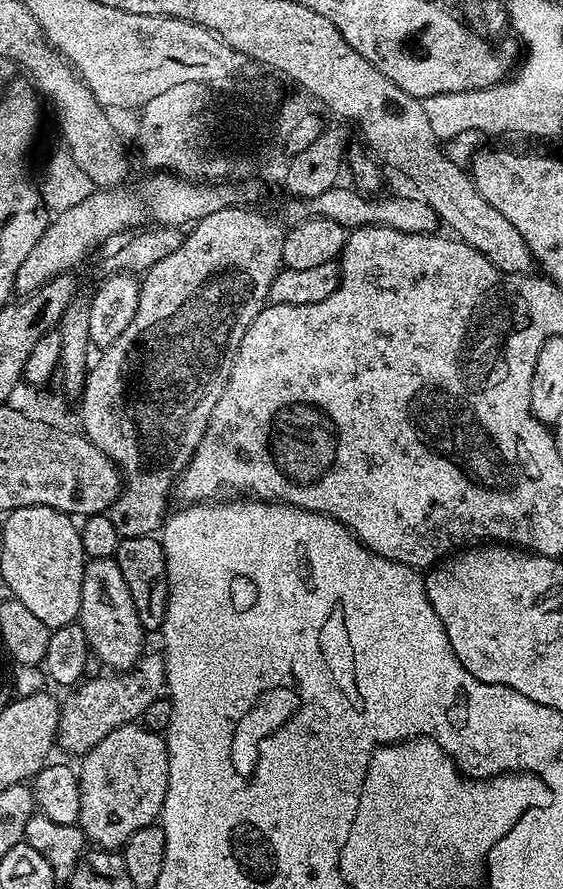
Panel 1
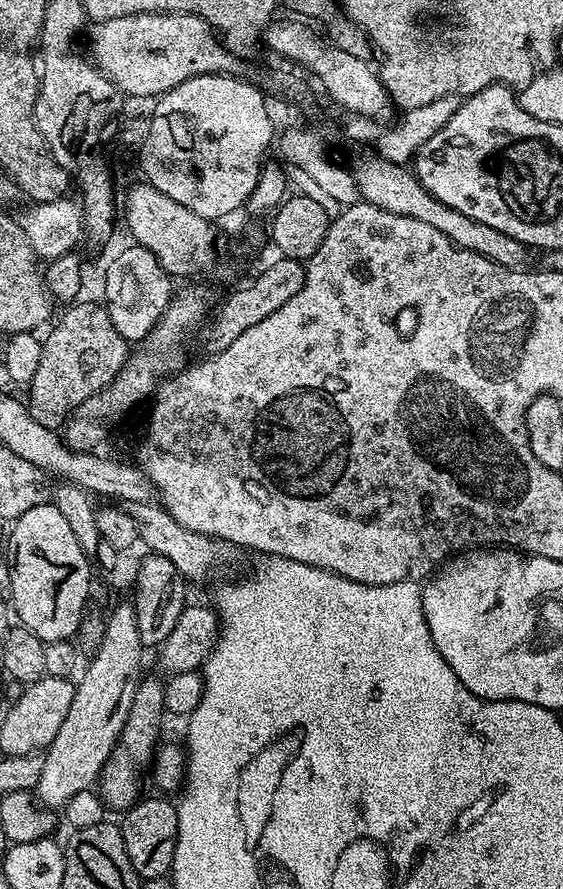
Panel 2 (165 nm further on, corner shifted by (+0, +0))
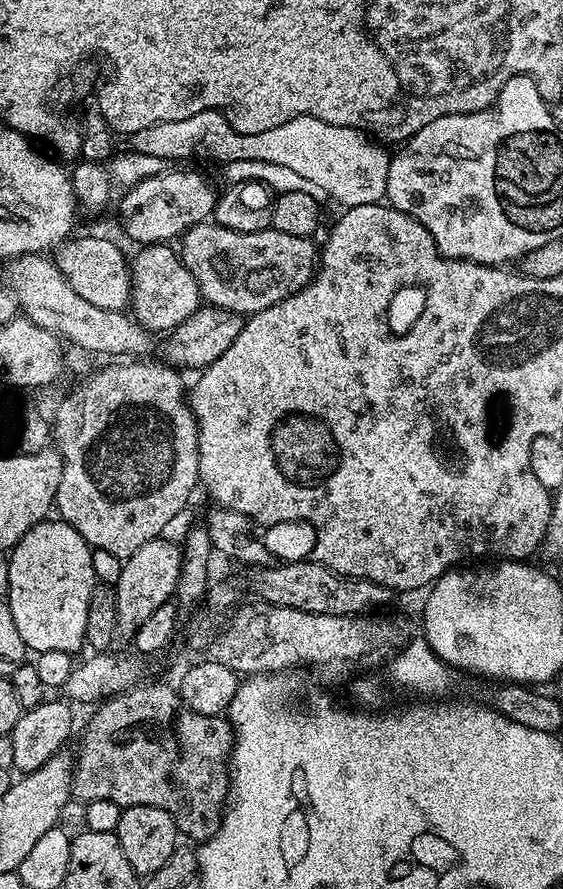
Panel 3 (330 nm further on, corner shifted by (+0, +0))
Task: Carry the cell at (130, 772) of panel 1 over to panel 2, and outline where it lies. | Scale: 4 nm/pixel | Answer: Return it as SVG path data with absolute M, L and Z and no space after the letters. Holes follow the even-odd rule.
M141 679L136 686L136 693L130 702L130 714L126 714L126 726L122 726L122 734L110 754L110 758L104 763L104 769L100 772L98 791L101 800L109 809L120 808L127 810L141 799L140 779L145 779L146 769L150 761L156 755L156 749L161 743L160 727L166 721L164 711L164 685L158 679Z

